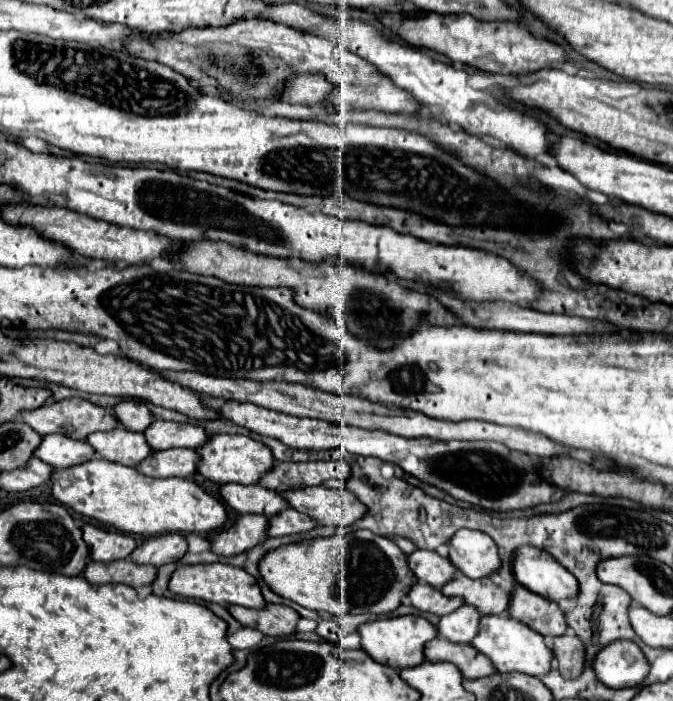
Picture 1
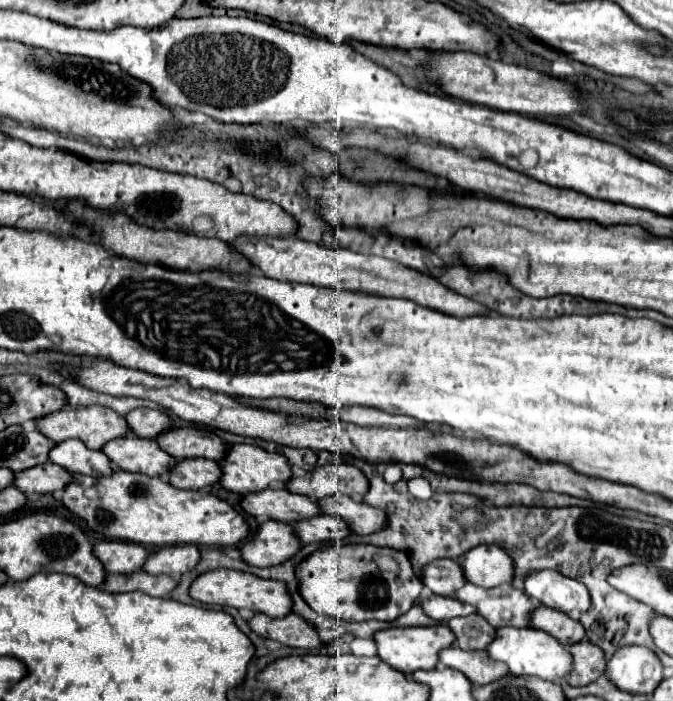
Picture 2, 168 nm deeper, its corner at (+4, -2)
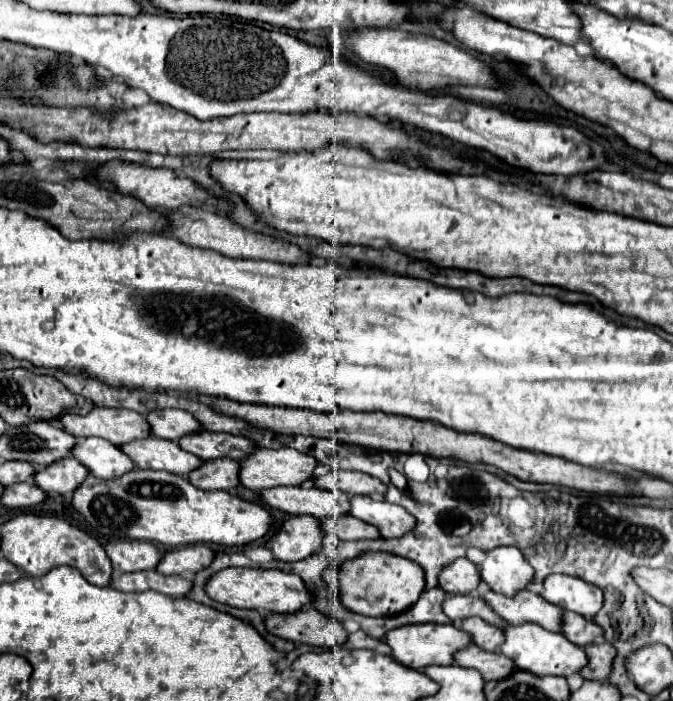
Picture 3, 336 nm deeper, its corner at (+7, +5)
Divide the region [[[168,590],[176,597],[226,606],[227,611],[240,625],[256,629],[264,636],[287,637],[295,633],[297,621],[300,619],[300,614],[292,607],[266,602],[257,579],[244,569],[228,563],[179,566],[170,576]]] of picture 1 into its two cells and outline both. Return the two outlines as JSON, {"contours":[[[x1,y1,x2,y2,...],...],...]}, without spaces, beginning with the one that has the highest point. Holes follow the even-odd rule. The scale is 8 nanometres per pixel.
{"contours":[[[221,562,200,563,179,566,170,576,168,590,176,597,189,600,217,603,218,605,239,605,252,609,263,609,266,605,257,579,235,565]],[[267,602,263,609,239,605,226,606,227,611,240,625,260,631,264,636,287,637,295,633,300,614,283,604]]]}

